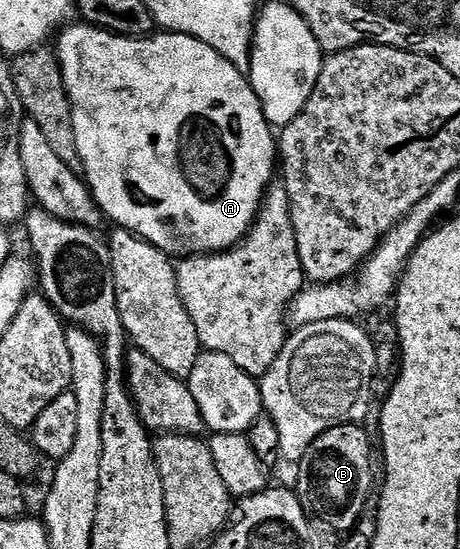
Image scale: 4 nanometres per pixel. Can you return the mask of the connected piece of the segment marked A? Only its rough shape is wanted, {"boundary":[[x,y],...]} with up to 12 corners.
{"boundary":[[71,24],[98,207],[172,256],[251,232],[277,134],[184,34]]}

